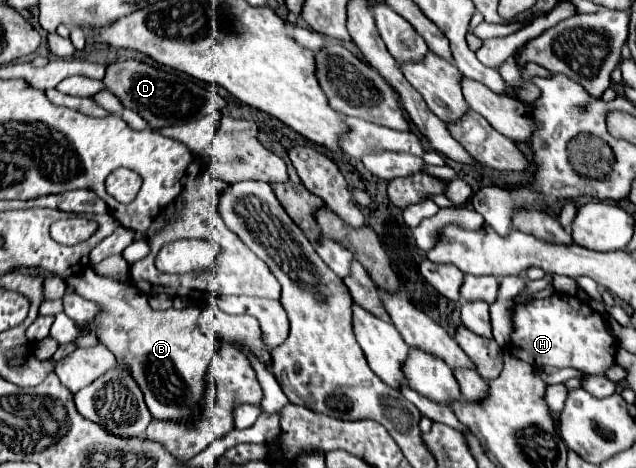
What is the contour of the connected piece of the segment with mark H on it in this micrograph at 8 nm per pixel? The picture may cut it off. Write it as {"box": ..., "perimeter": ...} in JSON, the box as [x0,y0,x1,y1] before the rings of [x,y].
{"box":[510,293,618,375],"perimeter":[[[554,293],[552,297],[546,297],[546,299],[532,299],[528,303],[520,303],[514,309],[512,321],[514,321],[514,331],[512,331],[510,351],[534,367],[544,367],[544,365],[574,367],[584,373],[604,375],[614,365],[614,355],[616,355],[616,345],[618,345],[616,337],[606,327],[604,317],[598,311],[594,311],[586,301],[580,301],[578,297]]]}

